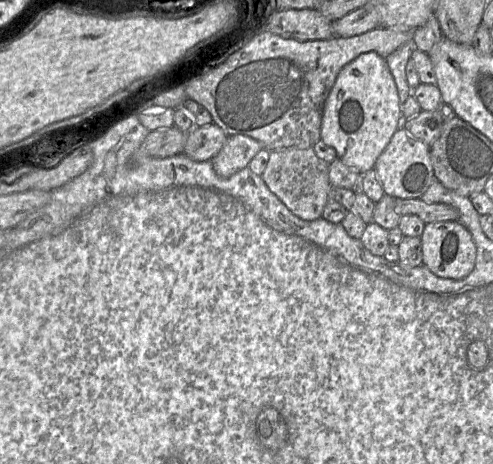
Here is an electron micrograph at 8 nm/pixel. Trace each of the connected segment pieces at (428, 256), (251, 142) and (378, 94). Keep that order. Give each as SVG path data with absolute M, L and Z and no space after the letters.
M458 221L425 223L421 235L422 265L441 278L459 280L472 272L475 266L476 245L469 230Z
M228 136L220 152L211 159L215 173L221 178L229 178L246 168L263 145L248 136Z
M375 52L363 53L344 66L335 80L325 101L320 140L334 148L345 165L362 175L374 169L377 158L405 121L386 59Z

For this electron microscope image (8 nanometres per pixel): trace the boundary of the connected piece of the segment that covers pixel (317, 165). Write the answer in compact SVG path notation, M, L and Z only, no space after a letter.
M313 148L278 149L270 152L268 164L261 177L269 190L295 216L305 221L313 221L322 217L324 207L329 201L332 187L329 181L329 164L318 158Z

